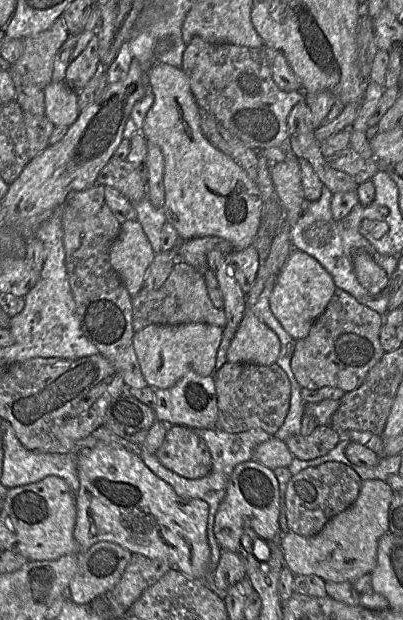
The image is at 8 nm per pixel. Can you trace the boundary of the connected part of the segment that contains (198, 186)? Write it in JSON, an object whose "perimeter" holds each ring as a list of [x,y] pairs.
{"perimeter":[[[154,62],[147,71],[147,84],[148,92],[153,96],[154,100],[139,133],[145,137],[146,141],[158,145],[161,148],[164,156],[163,183],[165,196],[161,209],[165,214],[166,223],[171,224],[176,229],[178,235],[183,241],[188,241],[198,237],[217,237],[229,241],[233,245],[234,249],[246,249],[252,246],[259,231],[263,212],[263,199],[260,189],[258,188],[256,181],[251,179],[247,172],[239,164],[237,164],[231,157],[214,147],[203,134],[199,124],[199,107],[192,94],[188,76],[179,68]]]}

